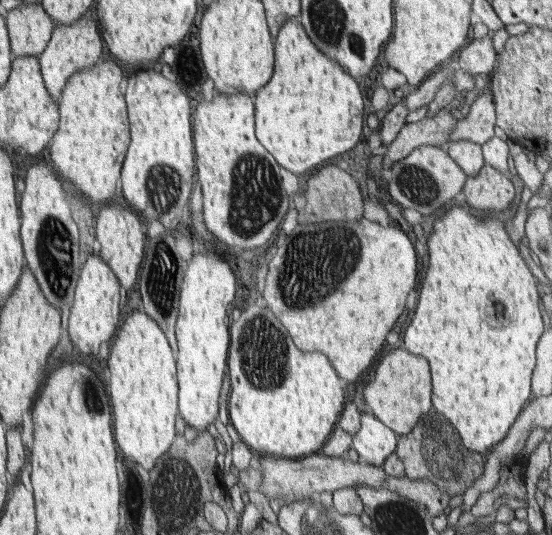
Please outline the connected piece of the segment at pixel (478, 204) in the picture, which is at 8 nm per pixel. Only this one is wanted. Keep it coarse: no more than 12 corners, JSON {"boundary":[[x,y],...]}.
{"boundary":[[483,165],[467,177],[465,200],[502,212],[514,198],[507,173]]}

